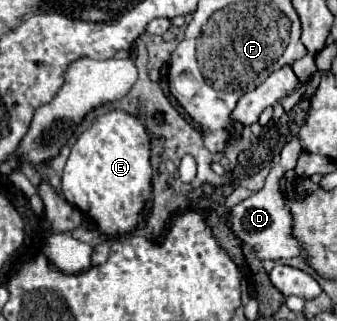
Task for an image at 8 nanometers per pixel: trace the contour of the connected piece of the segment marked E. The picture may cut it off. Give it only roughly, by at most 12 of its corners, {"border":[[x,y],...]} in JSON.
{"border":[[124,110],[72,144],[64,198],[130,232],[152,192],[150,140]]}

